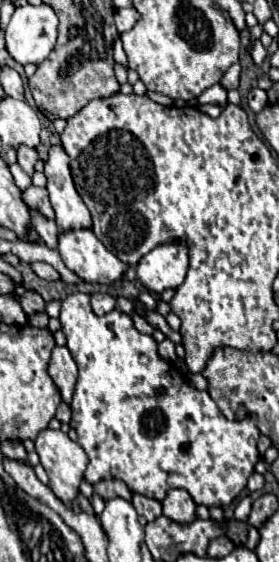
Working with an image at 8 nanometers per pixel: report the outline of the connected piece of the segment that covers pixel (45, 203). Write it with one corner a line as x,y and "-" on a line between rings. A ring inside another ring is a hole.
30,187
26,193
22,193
22,199
24,199
24,203
28,205
28,207
34,207
34,209
38,209
44,217
50,217
50,219
54,219
54,209
52,209
52,205
50,205
50,201
48,201
48,191
46,189
40,189
40,187

